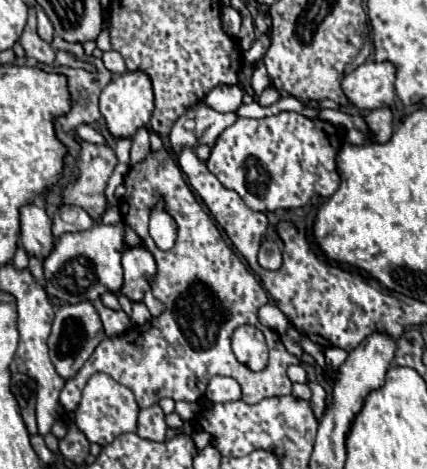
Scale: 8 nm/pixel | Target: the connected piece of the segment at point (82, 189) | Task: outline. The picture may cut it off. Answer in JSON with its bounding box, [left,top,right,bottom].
[63,141,117,221]

